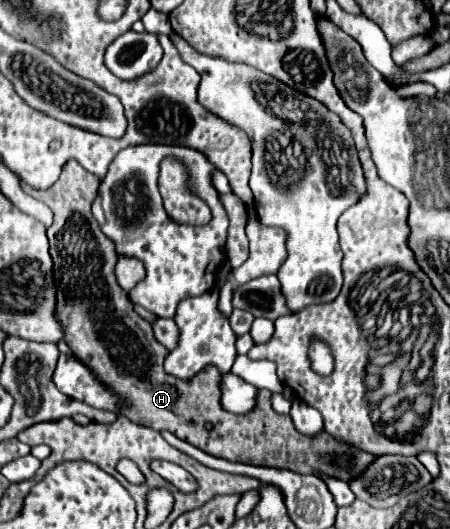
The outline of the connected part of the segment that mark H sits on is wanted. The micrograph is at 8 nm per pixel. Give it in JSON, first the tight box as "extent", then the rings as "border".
{"extent":[20,159,374,481],"border":[[[68,159],[54,187],[36,191],[22,179],[20,185],[24,193],[44,201],[54,211],[48,239],[58,287],[56,313],[64,325],[64,341],[74,355],[92,369],[100,383],[122,399],[120,415],[156,431],[172,431],[178,439],[216,457],[282,467],[296,473],[314,473],[320,469],[348,481],[350,477],[360,475],[374,459],[374,455],[366,451],[340,445],[324,431],[314,439],[300,435],[294,429],[290,415],[278,415],[272,409],[270,393],[264,389],[258,391],[256,407],[248,415],[234,415],[222,409],[218,387],[220,371],[214,365],[204,367],[204,371],[192,379],[168,375],[164,371],[164,355],[168,355],[168,349],[164,349],[162,343],[156,343],[152,327],[132,311],[128,293],[114,277],[116,249],[112,239],[100,231],[98,221],[92,217],[90,205],[98,195],[100,179],[84,171],[74,159]]]}

